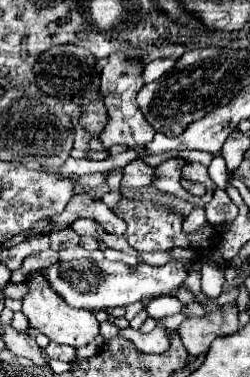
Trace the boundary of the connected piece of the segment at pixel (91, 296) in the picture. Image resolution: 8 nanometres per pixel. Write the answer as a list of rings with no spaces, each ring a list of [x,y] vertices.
[[[171,260],[163,266],[151,266],[147,262],[139,262],[129,266],[125,262],[63,262],[53,264],[51,268],[43,270],[51,288],[67,300],[69,306],[85,308],[85,310],[105,310],[115,306],[129,306],[143,298],[157,298],[165,294],[175,294],[179,288],[185,286],[185,268],[179,260]]]

